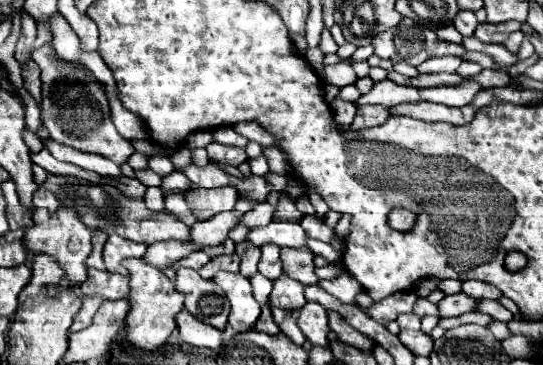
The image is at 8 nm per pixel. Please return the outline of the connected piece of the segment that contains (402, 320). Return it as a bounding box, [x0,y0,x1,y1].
[397,313,419,331]

